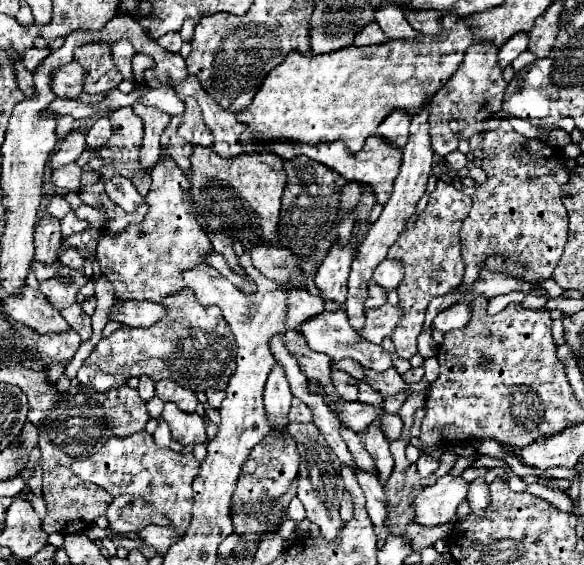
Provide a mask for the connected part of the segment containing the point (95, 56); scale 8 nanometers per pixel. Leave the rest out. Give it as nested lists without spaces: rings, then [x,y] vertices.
[[[88,43],[74,51],[74,61],[84,69],[84,91],[90,95],[116,89],[124,79],[116,69],[108,43]]]

